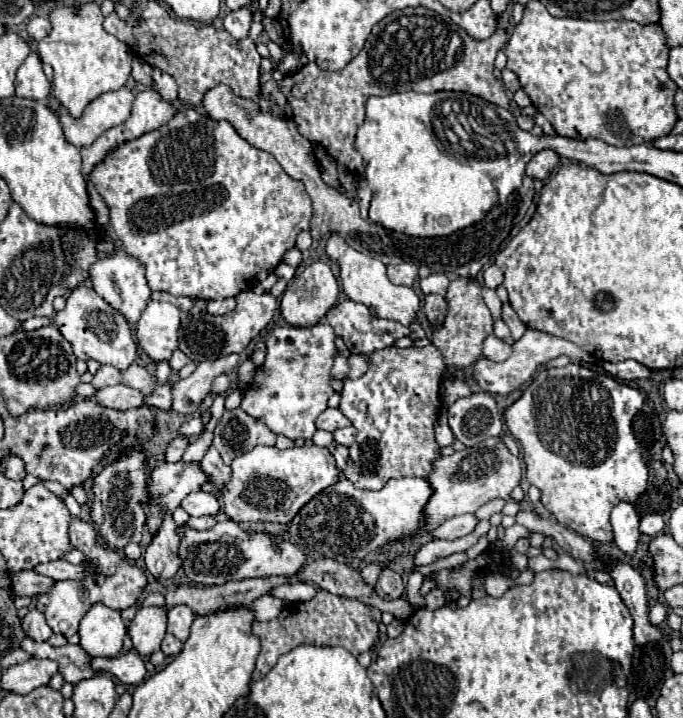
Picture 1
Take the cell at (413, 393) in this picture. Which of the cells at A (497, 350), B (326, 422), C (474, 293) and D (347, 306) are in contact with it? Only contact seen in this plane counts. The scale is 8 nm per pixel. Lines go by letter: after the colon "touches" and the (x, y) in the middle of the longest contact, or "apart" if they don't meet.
A: apart
B: touches (344, 415)
C: touches (440, 354)
D: touches (380, 349)

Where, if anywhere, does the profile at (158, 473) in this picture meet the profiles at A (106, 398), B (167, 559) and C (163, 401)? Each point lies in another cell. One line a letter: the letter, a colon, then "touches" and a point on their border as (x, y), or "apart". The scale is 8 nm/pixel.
A: apart
B: touches (161, 524)
C: apart

